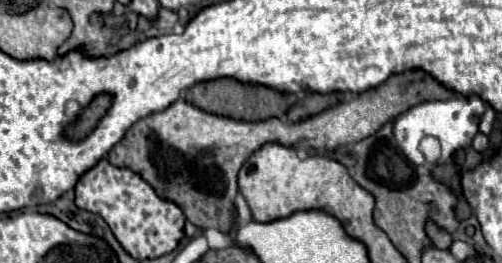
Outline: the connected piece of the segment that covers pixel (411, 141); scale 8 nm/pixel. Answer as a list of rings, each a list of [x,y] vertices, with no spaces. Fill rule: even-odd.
[[[479,96],[449,98],[449,100],[441,100],[441,102],[423,102],[423,104],[409,108],[405,114],[395,118],[393,134],[395,134],[399,148],[415,164],[427,164],[425,156],[419,150],[419,142],[425,136],[437,138],[441,144],[441,160],[439,162],[445,162],[457,148],[467,148],[473,142],[473,138],[479,130],[479,120],[481,120],[483,112],[485,112],[485,102]]]

